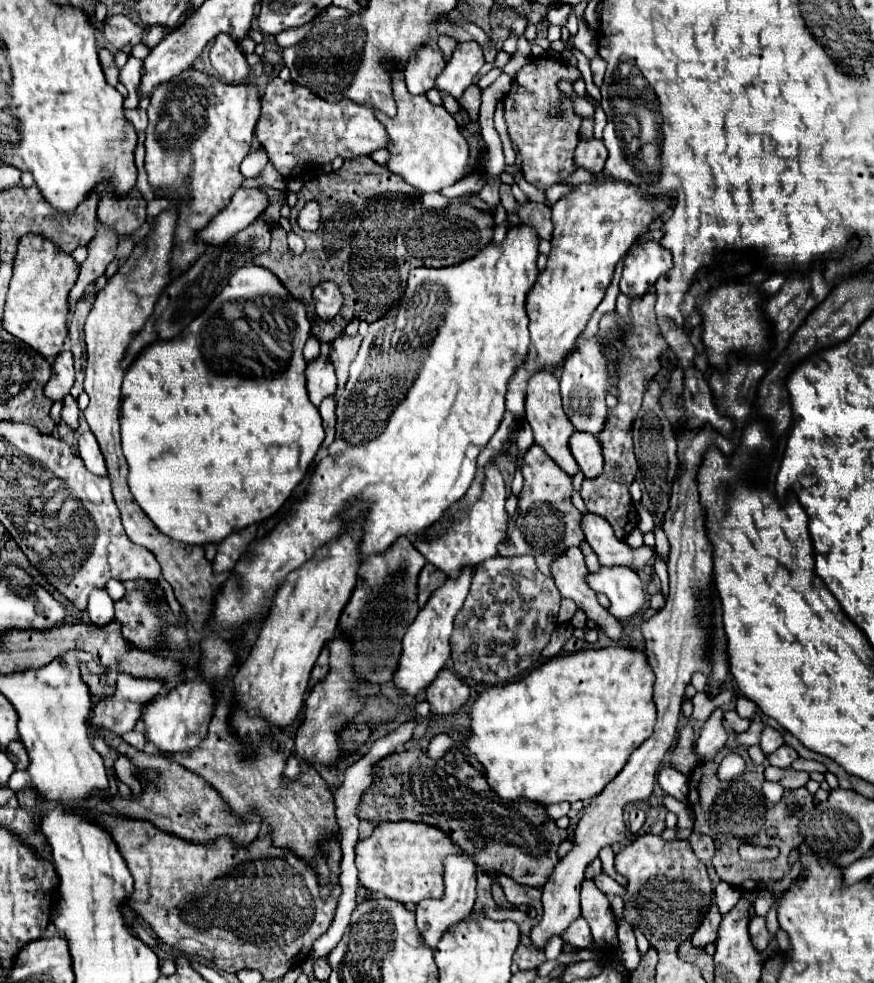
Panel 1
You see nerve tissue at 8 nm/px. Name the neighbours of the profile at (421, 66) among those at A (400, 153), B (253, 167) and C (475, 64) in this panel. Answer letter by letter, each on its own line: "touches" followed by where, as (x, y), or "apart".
A: touches (407, 88)
B: apart
C: touches (438, 75)

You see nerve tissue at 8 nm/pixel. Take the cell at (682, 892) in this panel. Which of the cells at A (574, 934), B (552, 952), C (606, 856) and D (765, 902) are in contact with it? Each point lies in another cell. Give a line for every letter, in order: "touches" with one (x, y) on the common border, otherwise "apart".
A: apart
B: apart
C: touches (618, 871)
D: apart

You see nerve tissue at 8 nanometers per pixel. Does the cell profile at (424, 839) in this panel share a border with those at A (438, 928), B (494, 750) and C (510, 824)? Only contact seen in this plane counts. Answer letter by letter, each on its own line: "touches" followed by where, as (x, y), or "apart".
A: touches (443, 879)
B: apart
C: touches (427, 824)

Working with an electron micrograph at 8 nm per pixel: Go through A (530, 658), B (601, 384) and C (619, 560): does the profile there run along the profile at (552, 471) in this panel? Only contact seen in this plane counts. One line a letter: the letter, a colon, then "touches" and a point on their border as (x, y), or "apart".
A: touches (531, 557)
B: apart
C: touches (582, 527)

